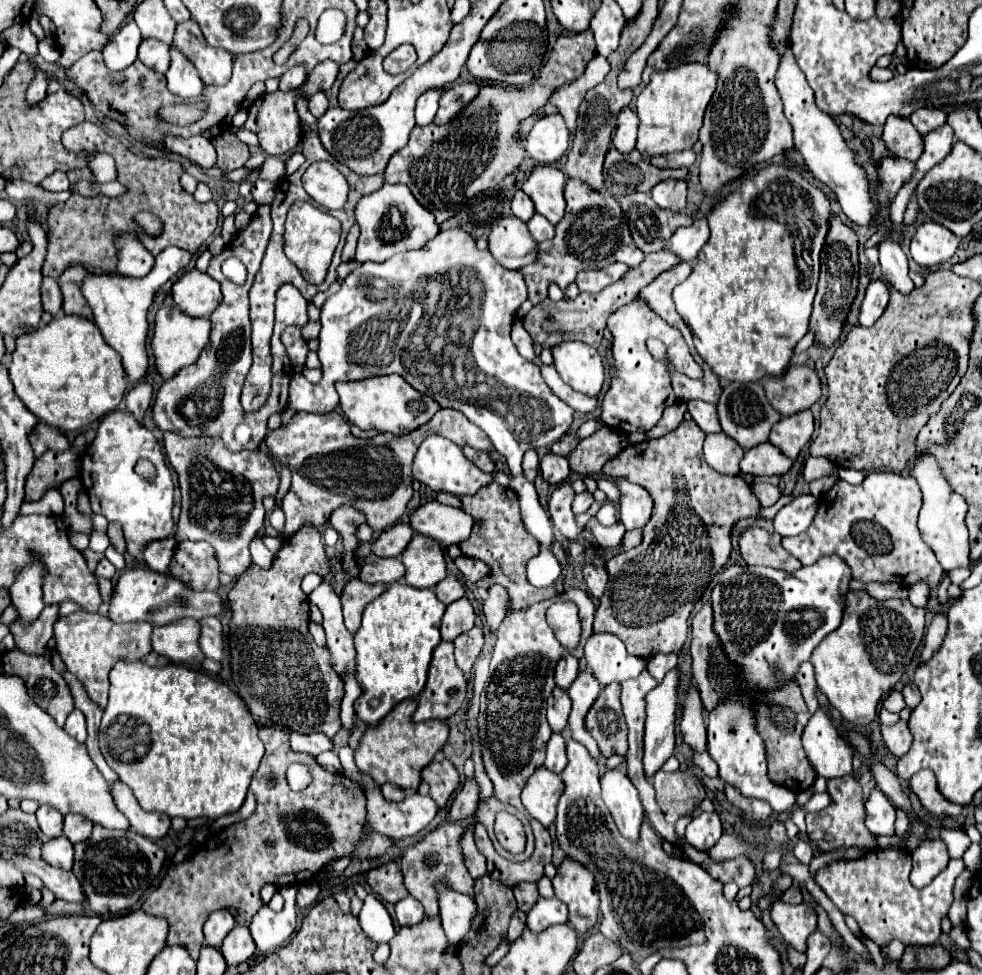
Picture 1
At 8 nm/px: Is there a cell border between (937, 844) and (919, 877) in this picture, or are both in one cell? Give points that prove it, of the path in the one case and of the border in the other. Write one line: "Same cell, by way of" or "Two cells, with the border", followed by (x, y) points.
Same cell, by way of (934, 866)

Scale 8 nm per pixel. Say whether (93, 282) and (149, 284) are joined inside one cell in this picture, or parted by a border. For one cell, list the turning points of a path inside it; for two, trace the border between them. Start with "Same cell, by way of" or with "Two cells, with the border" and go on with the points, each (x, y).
Same cell, by way of (121, 283)

